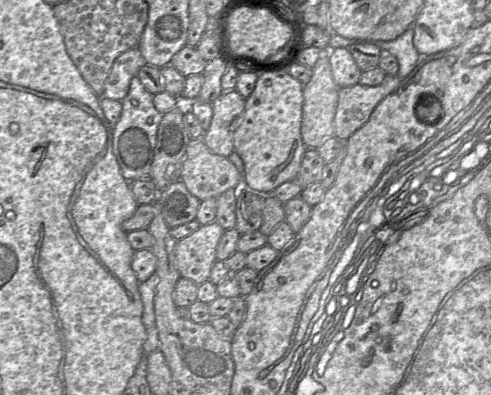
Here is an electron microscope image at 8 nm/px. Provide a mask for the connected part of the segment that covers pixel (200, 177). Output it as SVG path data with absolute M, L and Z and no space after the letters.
M202 139L190 140L180 181L200 201L243 187L243 175L229 158L213 153Z

